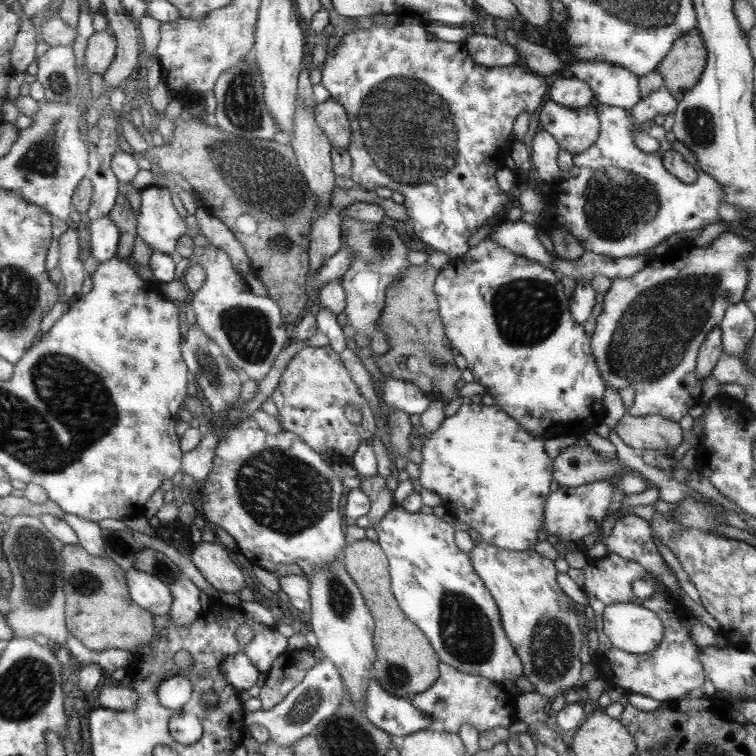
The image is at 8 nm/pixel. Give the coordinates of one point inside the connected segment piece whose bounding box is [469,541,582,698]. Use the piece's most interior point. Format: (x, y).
(539, 617)

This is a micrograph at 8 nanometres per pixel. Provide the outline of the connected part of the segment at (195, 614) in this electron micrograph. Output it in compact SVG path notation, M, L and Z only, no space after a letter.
M184 575L169 588L173 594L173 604L168 618L178 626L189 626L199 621L202 612L200 590Z

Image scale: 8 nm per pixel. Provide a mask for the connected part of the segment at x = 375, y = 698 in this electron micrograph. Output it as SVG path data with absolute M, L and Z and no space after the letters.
M375 678L370 680L365 699L363 713L392 738L401 739L418 730L439 728L432 717L414 707L410 698L396 697L382 688Z

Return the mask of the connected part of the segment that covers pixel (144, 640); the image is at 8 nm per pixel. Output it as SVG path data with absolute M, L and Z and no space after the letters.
M63 545L61 556L66 626L70 635L82 640L82 644L94 652L113 648L132 651L153 642L157 619L130 597L126 571L116 561L93 556L81 545Z

